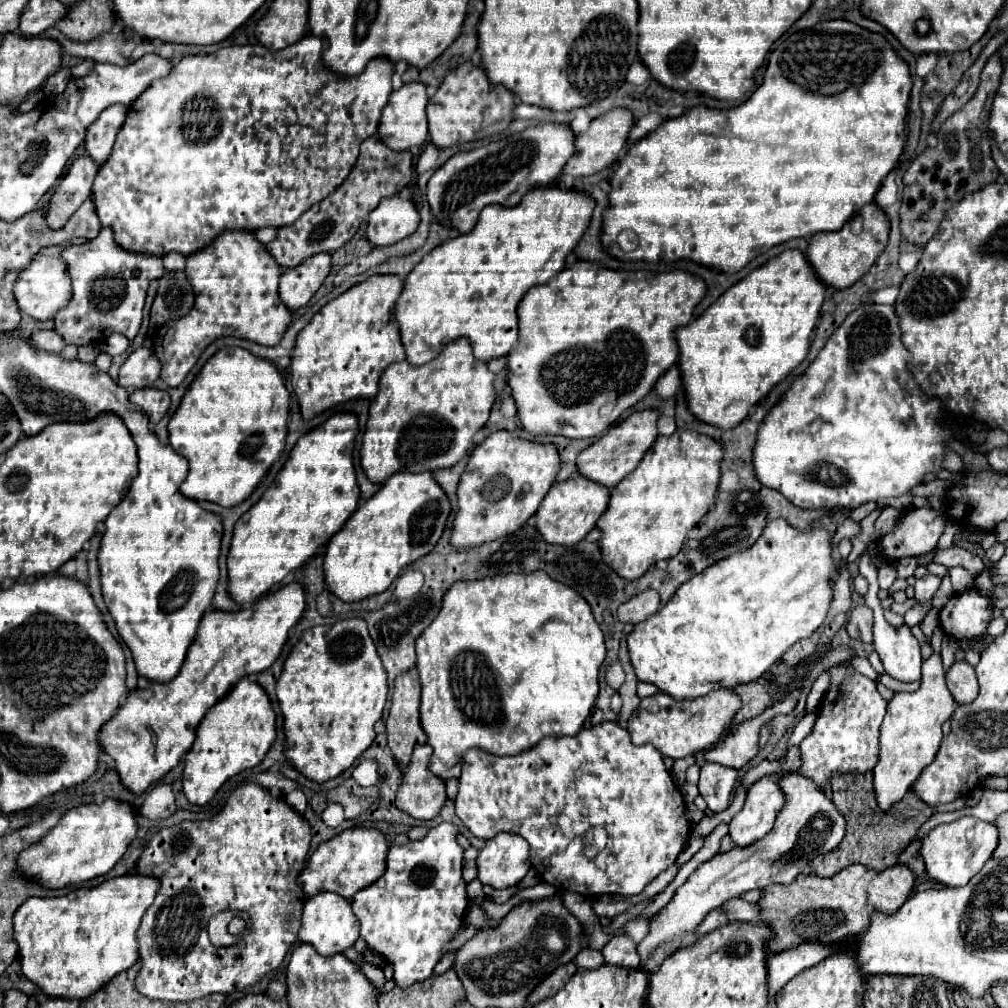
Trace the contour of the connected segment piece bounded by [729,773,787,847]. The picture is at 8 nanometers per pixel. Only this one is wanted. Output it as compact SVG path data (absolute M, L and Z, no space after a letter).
M787 773L765 775L749 787L743 809L729 823L729 835L735 845L745 847L755 843L773 827L777 813L787 803L787 797L779 785L783 775Z

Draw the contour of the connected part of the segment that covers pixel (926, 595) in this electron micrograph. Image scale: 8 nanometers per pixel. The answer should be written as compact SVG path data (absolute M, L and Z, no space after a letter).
M931 573L925 575L925 577L921 577L921 579L917 579L917 583L915 583L915 599L919 603L931 601L931 597L935 595L935 591L939 589L939 583L941 583L941 577L931 575Z

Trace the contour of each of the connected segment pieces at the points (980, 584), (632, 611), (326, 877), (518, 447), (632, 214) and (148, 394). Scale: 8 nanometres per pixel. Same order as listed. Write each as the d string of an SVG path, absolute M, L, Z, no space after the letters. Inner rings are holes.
M985 569L985 571L979 575L979 579L975 579L975 589L977 589L981 595L985 595L985 597L991 599L991 595L993 595L993 579L989 577L989 569Z
M643 591L635 597L631 597L627 603L623 603L617 611L619 621L623 623L641 623L647 617L651 617L659 609L659 593L657 591Z
M367 827L345 829L343 833L331 837L329 841L317 847L317 851L309 857L305 869L301 871L299 883L303 885L303 891L307 895L333 891L341 897L351 899L359 889L369 887L383 875L387 867L387 853L389 843L379 829L367 829Z
M501 429L485 437L465 467L459 481L459 511L453 521L451 545L457 549L495 541L517 531L539 509L559 473L559 451L553 443L525 441Z
M831 19L831 21L821 21L811 29L803 29L803 31L795 31L787 35L773 49L769 57L763 85L745 103L733 109L711 109L705 105L697 105L679 117L665 119L655 131L639 139L627 151L625 159L619 163L611 179L609 209L603 213L601 241L605 249L609 249L611 255L623 261L655 262L660 259L665 259L665 261L693 259L707 267L717 267L725 273L735 273L735 271L741 271L751 259L755 259L755 255L765 253L773 245L785 243L795 237L811 237L819 231L835 231L843 227L847 221L851 221L857 215L857 211L863 205L873 201L885 177L897 167L897 161L907 145L905 123L907 123L907 103L909 103L911 87L913 87L913 81L911 81L909 65L895 53L887 37L883 37L881 33L863 29L847 19ZM625 229L635 231L639 237L637 248L630 253L623 251L617 245L617 235Z
M155 387L137 389L129 395L129 399L131 399L131 403L139 405L147 413L147 417L153 425L157 425L163 419L163 415L169 411L169 405L171 405L171 397L167 395L167 391L155 389Z

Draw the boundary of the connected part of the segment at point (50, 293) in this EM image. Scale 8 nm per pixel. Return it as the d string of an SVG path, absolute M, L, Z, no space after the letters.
M37 255L33 259L33 263L27 269L21 271L13 293L15 293L15 299L17 299L23 313L27 313L27 315L31 315L33 319L39 319L39 321L53 319L63 307L69 305L71 295L73 295L67 263L61 257Z

